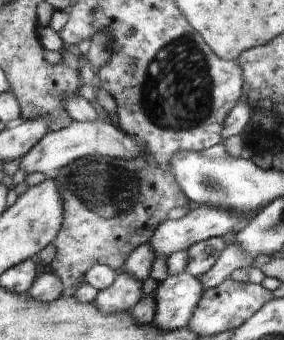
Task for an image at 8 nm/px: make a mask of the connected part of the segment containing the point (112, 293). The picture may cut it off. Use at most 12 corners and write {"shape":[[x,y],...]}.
{"shape":[[119,272],[99,291],[96,306],[128,313],[142,297],[142,283]]}

